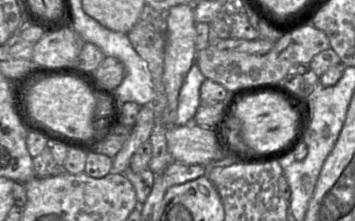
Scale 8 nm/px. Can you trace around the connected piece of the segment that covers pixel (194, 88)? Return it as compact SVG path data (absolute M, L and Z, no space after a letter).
M194 63L186 74L178 95L176 125L193 123L193 117L200 106L200 86L205 79L198 65Z

